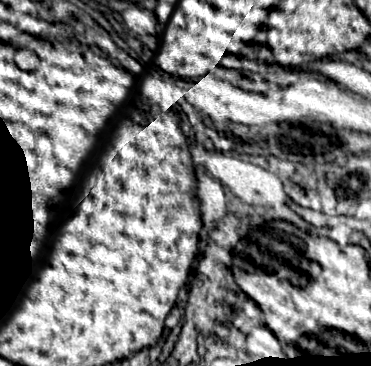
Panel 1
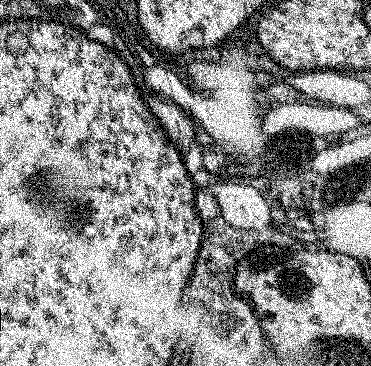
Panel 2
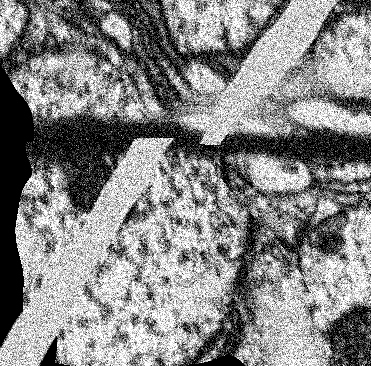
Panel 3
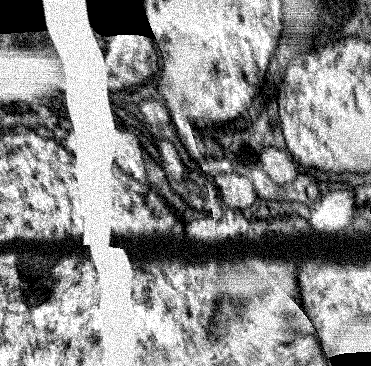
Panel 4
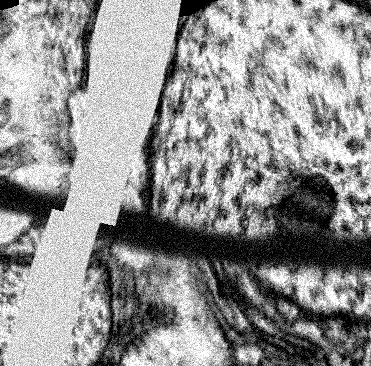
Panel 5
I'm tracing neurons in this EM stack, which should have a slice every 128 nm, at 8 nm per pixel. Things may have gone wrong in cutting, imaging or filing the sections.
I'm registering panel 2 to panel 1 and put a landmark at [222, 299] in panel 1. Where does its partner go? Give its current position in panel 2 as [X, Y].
[212, 321]

